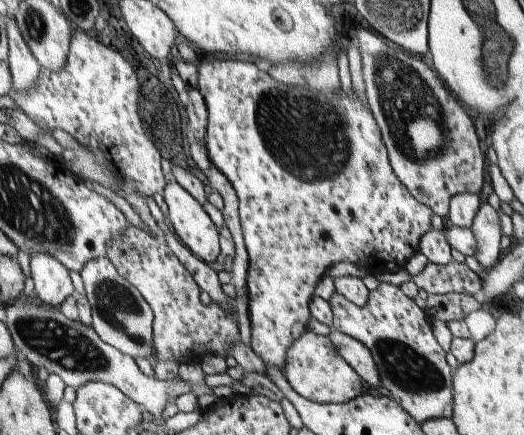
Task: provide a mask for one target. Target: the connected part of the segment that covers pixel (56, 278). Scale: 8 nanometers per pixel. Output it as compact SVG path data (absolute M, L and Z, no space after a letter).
M36 253L30 259L30 275L34 281L34 295L50 307L60 308L60 303L72 293L72 283L67 266L48 253Z

